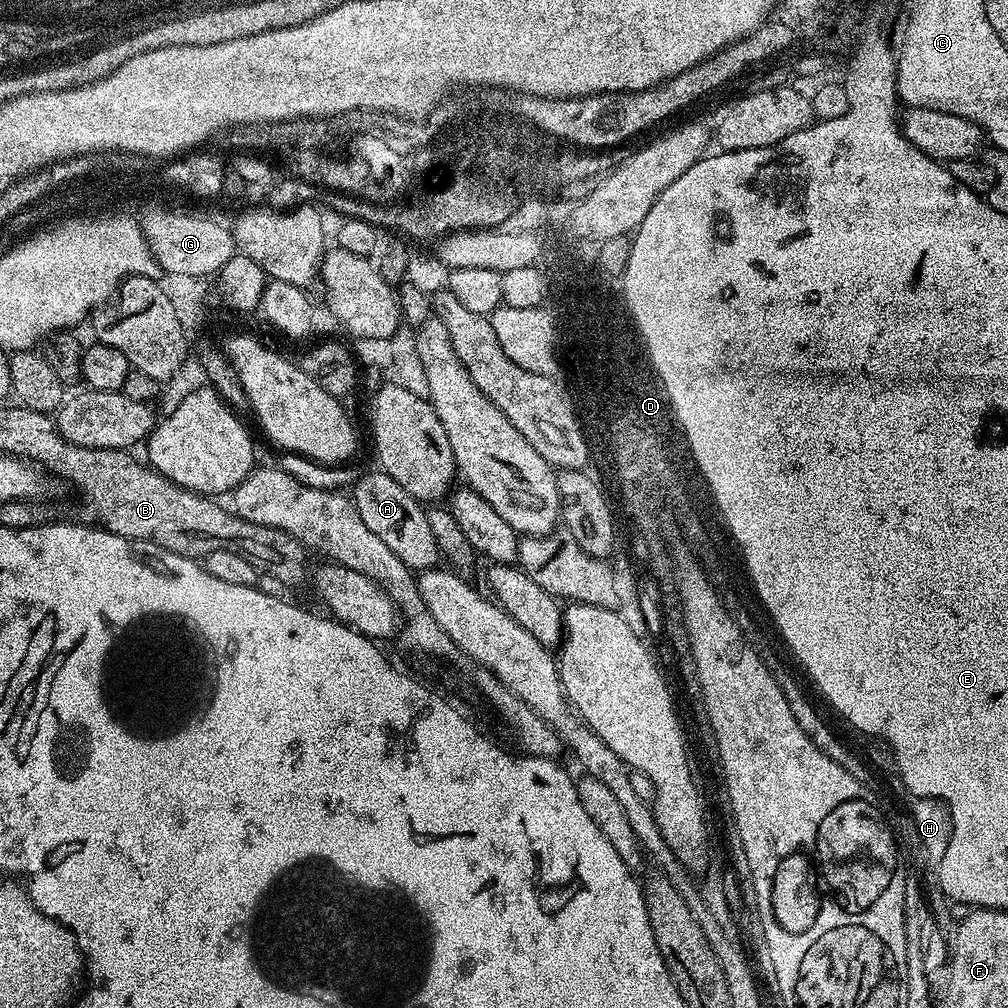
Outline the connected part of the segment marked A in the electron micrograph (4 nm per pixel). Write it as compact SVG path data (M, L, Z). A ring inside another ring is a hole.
M373 470L369 476L364 476L357 482L356 489L350 492L350 499L356 505L362 522L366 522L366 527L378 534L378 538L382 538L382 542L386 542L386 546L390 546L390 550L398 554L400 561L409 570L437 567L441 555L427 521L425 505L406 494L406 490L402 490L402 486L394 482L394 478L382 471Z

